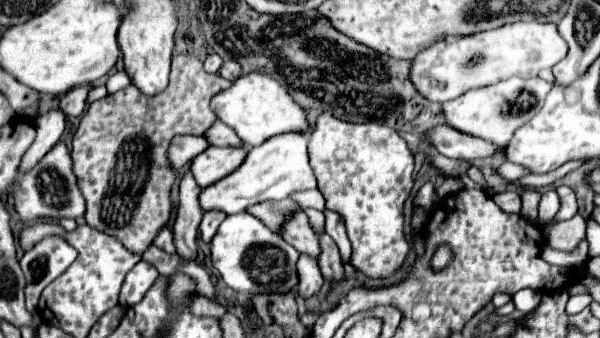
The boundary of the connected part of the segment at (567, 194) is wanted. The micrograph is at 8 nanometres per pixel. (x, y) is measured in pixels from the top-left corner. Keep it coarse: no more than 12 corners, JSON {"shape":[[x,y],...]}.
{"shape":[[561,186],[561,210],[553,222],[573,218],[577,214],[575,192]]}

